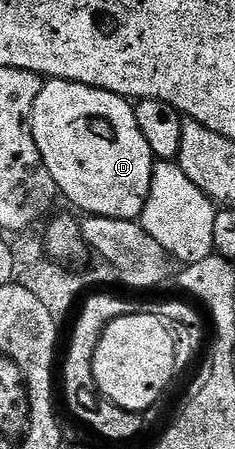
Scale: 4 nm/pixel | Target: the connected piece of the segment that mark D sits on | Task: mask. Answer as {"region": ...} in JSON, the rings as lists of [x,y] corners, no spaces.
{"region":[[[47,79],[41,93],[37,93],[37,101],[33,101],[31,132],[58,194],[62,198],[64,195],[73,206],[80,207],[84,216],[134,220],[142,216],[157,160],[141,129],[137,129],[134,106],[122,95],[64,79]]]}

